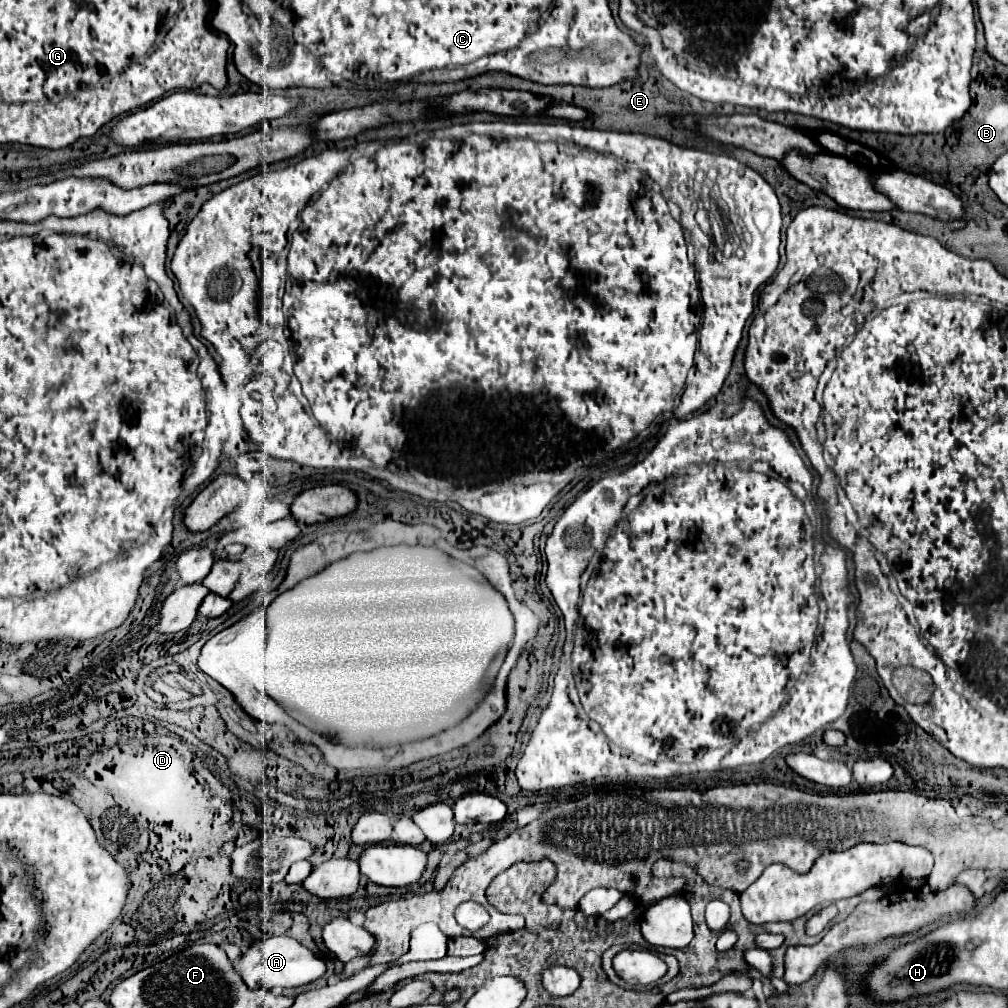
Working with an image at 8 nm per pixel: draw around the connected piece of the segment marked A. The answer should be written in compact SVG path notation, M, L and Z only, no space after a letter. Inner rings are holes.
M267 937L253 943L235 963L235 971L251 989L285 989L285 987L301 987L325 973L325 963L311 949L303 947L293 937Z

